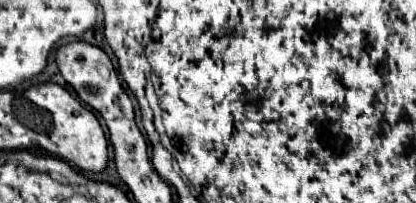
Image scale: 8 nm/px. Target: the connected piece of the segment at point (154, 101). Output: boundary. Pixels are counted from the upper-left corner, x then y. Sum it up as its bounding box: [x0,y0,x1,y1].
[145,71,163,122]

